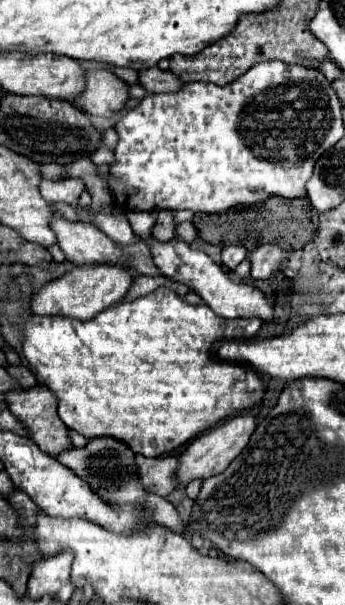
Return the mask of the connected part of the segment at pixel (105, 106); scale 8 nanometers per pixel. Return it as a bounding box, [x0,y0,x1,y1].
[72,69,128,117]

